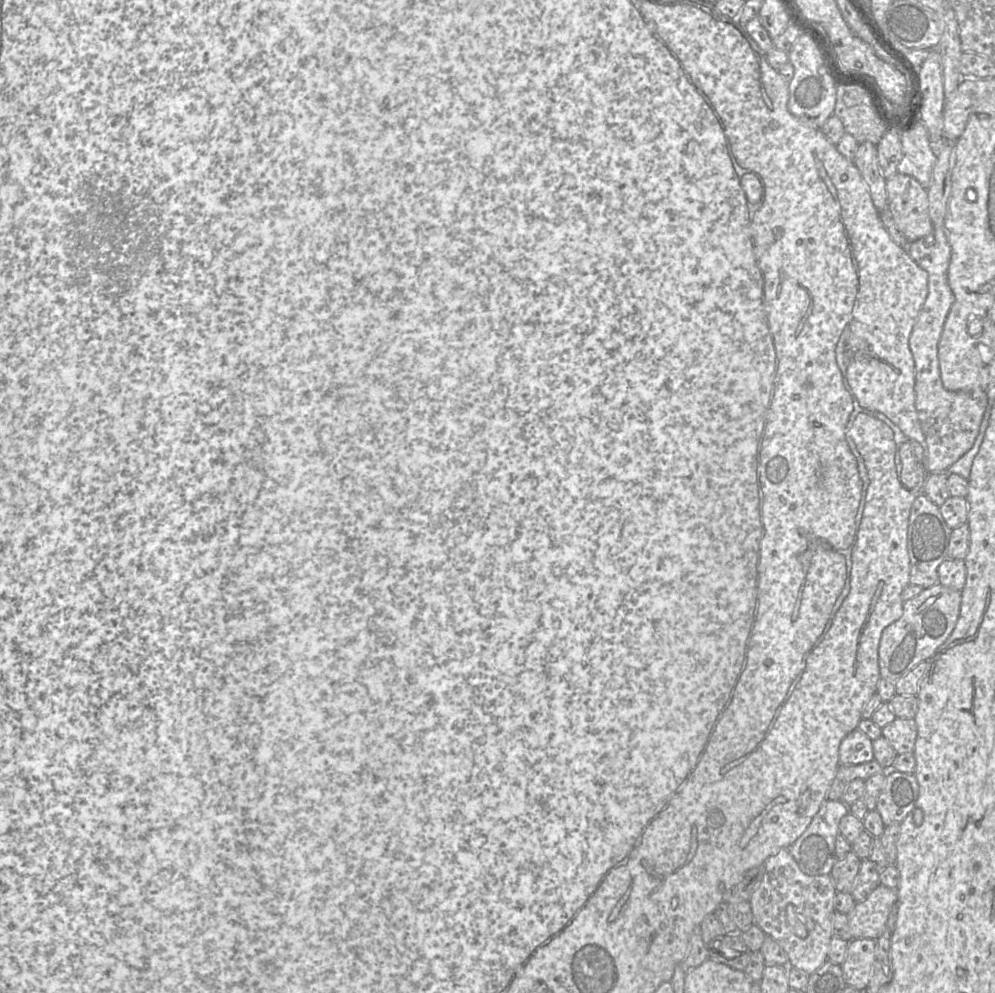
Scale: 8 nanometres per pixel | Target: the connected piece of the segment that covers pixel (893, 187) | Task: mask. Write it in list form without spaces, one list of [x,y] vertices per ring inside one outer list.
[[[895,174],[886,179],[887,206],[900,233],[913,242],[933,234],[927,189],[914,178]]]

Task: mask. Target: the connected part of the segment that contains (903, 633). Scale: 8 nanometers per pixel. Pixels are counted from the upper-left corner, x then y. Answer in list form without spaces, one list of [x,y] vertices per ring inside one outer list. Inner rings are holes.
[[[939,583],[904,601],[901,617],[884,630],[880,640],[880,677],[898,681],[917,665],[931,658],[953,632],[959,620],[961,599],[961,591],[952,590]]]

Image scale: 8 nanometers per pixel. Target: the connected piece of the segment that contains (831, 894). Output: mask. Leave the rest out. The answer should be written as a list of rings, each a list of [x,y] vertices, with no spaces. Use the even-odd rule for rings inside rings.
[[[782,849],[763,863],[763,878],[749,899],[754,924],[772,937],[785,951],[789,967],[811,974],[828,960],[828,950],[833,934],[832,917],[837,890],[830,875],[811,876],[803,873],[789,853]],[[798,914],[812,918],[814,928],[805,938],[798,937],[791,929]]]

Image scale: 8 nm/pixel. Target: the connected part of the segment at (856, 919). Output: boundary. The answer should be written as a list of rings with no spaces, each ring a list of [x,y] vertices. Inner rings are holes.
[[[882,884],[847,914],[853,939],[877,940],[886,930],[892,908],[896,905],[896,890]]]

